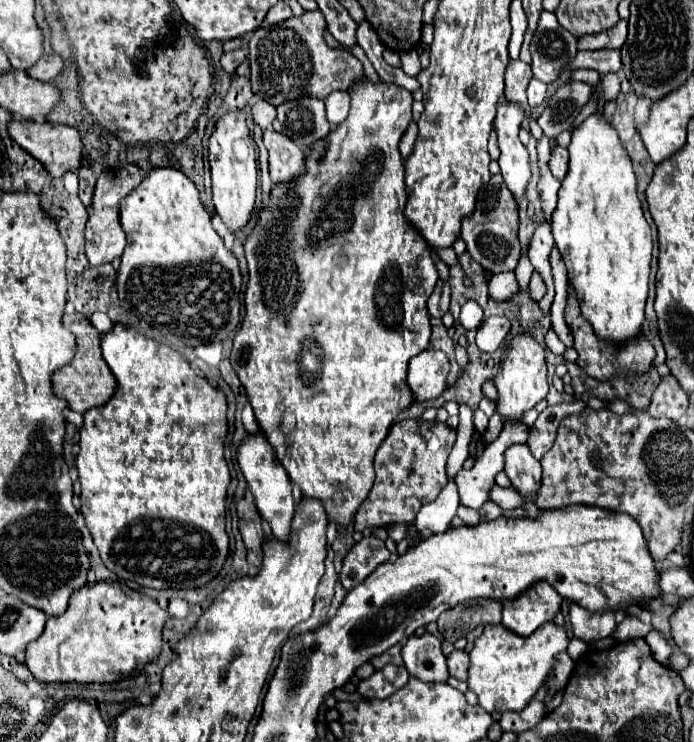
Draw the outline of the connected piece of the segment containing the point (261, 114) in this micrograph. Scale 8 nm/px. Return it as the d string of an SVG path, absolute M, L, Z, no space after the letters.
M254 99L252 117L254 117L254 123L258 123L262 129L268 129L270 123L276 119L276 107L272 107L270 103L264 103L262 99Z

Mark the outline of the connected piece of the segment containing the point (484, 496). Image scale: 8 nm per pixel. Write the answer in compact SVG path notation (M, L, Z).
M506 423L500 437L482 451L482 457L476 459L476 465L470 471L462 469L456 473L454 481L464 507L480 509L482 503L488 501L488 495L496 485L494 477L504 469L504 451L514 443L526 443L528 431L530 427L526 423Z

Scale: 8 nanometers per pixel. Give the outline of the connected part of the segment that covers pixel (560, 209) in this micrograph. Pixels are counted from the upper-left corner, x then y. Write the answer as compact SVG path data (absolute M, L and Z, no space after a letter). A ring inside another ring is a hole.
M600 113L572 131L568 153L570 169L552 213L552 237L568 269L582 319L592 325L598 339L624 345L642 333L652 253L650 225L642 215L628 153Z

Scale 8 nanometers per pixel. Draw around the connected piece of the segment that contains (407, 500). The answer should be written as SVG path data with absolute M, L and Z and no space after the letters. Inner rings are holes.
M404 419L394 423L382 447L376 451L374 487L354 515L354 529L364 531L366 525L412 523L420 507L432 503L446 485L446 461L454 441L456 429L440 421Z

